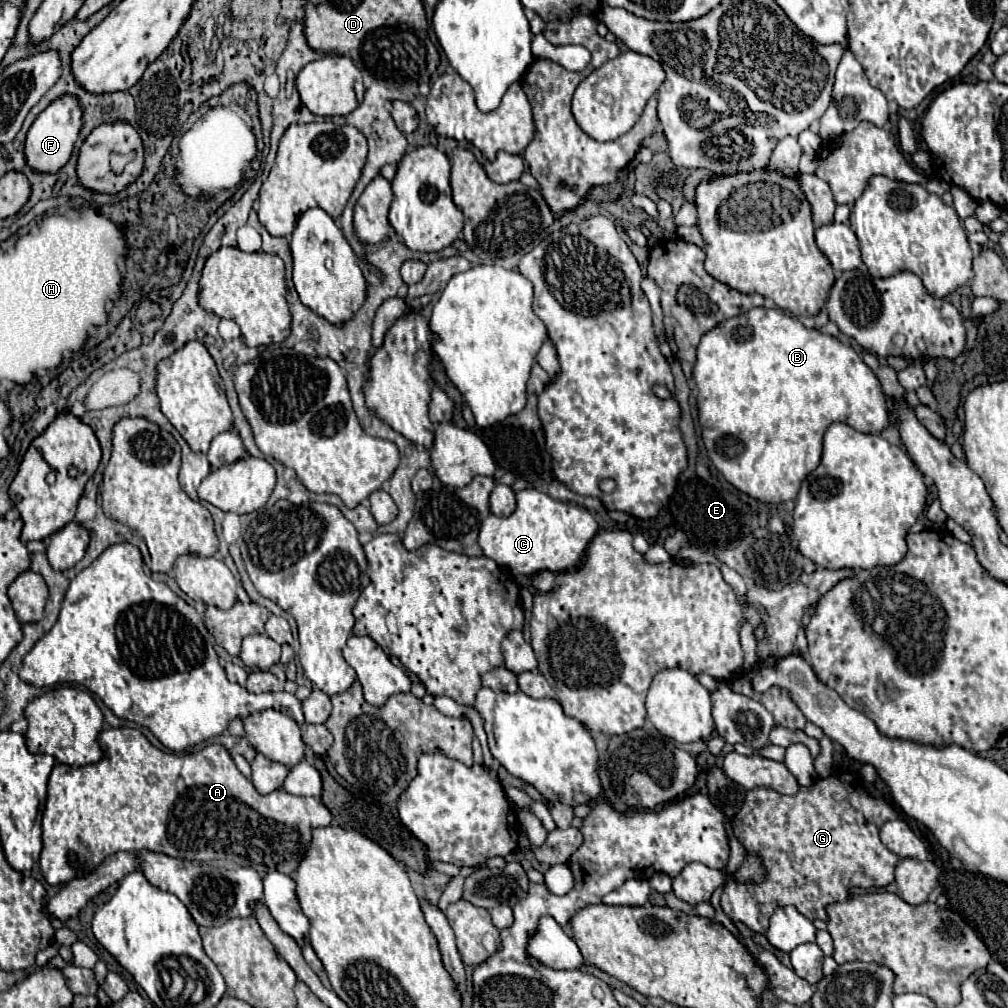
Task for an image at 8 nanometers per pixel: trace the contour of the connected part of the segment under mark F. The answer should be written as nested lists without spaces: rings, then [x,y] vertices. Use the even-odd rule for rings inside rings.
[[[63,94],[57,100],[53,100],[33,122],[27,140],[25,140],[25,156],[31,168],[37,172],[57,172],[67,164],[67,160],[73,154],[75,142],[79,138],[79,130],[83,126],[83,108],[77,96]]]

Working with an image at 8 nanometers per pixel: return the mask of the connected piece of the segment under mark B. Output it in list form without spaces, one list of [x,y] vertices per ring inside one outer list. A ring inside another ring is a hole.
[[[753,308],[747,314],[739,314],[733,316],[721,324],[717,324],[713,330],[709,330],[699,346],[697,346],[697,362],[693,368],[693,378],[697,384],[697,404],[699,404],[699,422],[703,428],[703,442],[705,448],[709,452],[711,462],[715,464],[715,468],[741,492],[749,494],[751,498],[757,498],[761,502],[773,502],[773,504],[781,504],[787,500],[795,500],[797,498],[797,490],[801,486],[801,482],[805,480],[805,476],[809,472],[813,472],[821,460],[821,446],[823,446],[823,434],[827,430],[829,424],[833,422],[845,422],[853,428],[857,428],[859,432],[869,432],[869,434],[877,434],[883,428],[889,426],[889,408],[887,408],[887,398],[881,390],[881,384],[877,380],[877,376],[873,374],[873,370],[861,360],[861,356],[853,350],[851,344],[843,344],[841,340],[823,334],[815,328],[807,328],[803,326],[799,320],[795,320],[793,316],[785,314],[779,308]]]

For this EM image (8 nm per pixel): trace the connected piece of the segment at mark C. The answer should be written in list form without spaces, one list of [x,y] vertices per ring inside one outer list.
[[[529,488],[517,494],[517,510],[511,516],[501,518],[489,514],[481,522],[479,546],[483,548],[483,554],[487,558],[495,560],[497,566],[511,572],[513,576],[531,576],[541,570],[561,572],[571,570],[573,566],[577,566],[577,562],[581,562],[585,546],[589,546],[597,530],[599,524],[589,510],[575,504],[557,502],[537,488]]]

